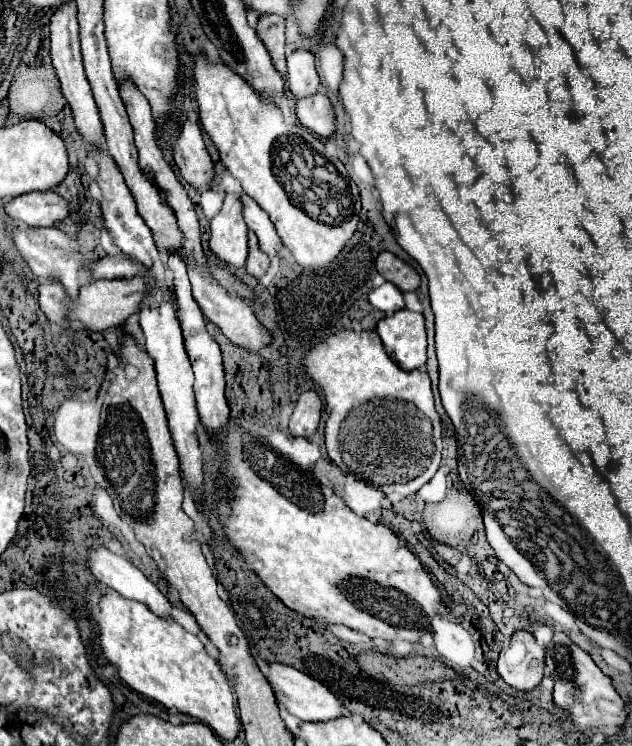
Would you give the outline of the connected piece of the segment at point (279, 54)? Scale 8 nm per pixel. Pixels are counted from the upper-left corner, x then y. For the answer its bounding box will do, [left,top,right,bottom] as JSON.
[256,14,286,72]

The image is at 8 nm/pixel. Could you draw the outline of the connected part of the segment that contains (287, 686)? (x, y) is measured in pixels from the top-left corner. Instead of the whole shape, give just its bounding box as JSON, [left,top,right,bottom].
[262,662,344,722]

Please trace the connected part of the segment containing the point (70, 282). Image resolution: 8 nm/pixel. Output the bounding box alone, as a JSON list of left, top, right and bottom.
[12,224,92,300]

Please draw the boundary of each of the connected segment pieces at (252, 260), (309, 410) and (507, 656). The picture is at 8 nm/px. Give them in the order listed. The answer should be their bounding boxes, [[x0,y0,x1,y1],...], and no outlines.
[[246,232,270,278],[290,390,322,436],[498,630,544,690]]

